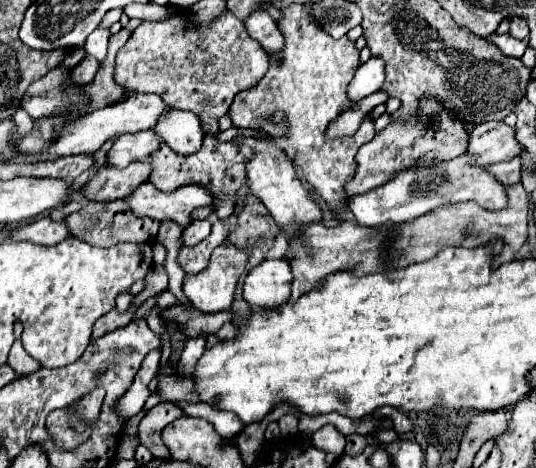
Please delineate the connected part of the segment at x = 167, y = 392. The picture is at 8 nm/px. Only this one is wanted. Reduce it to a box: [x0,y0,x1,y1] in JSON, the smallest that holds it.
[144,374,199,411]

